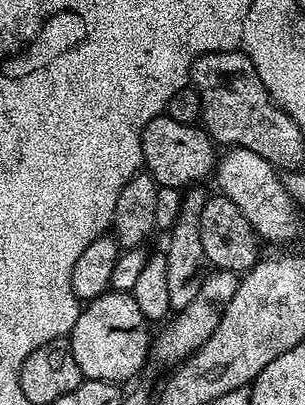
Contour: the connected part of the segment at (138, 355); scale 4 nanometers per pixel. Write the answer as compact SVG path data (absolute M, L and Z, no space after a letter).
M109 289L104 295L99 295L96 299L90 300L80 310L69 336L71 352L77 361L77 369L81 369L83 378L120 385L126 384L126 379L133 378L142 369L143 362L149 359L147 327L149 327L149 321L143 316L141 309L137 309L137 301L128 292Z

